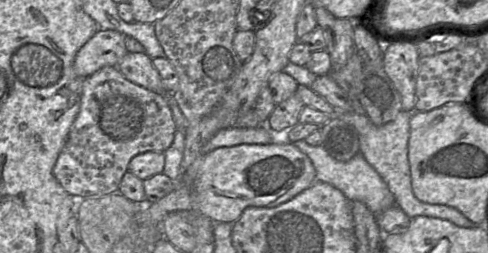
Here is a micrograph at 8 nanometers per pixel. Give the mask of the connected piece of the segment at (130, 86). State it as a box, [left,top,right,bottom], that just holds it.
[53,66,177,199]

